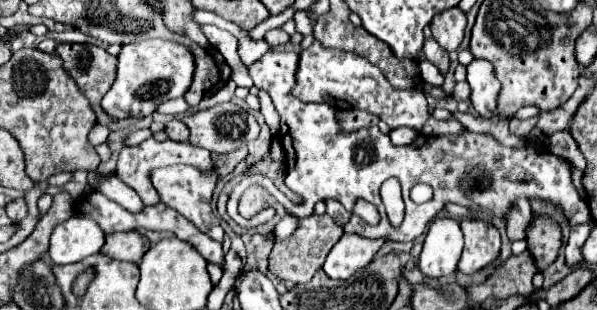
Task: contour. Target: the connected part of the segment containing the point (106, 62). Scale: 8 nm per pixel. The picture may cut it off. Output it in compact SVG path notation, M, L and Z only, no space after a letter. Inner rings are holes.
M59 44L55 54L61 56L63 68L89 98L93 110L97 112L97 122L103 126L111 126L113 118L101 112L99 102L115 80L117 58L111 56L105 48L91 44Z

